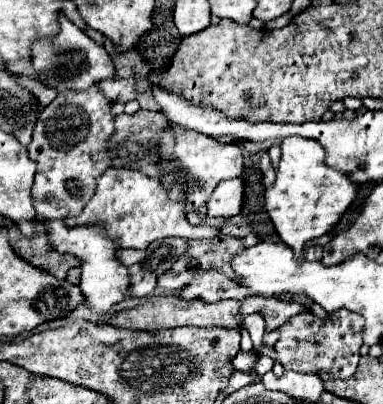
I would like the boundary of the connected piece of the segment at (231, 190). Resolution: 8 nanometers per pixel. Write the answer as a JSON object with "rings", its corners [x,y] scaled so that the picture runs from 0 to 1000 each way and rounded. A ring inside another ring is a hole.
{"rings":[[[634,438],[577,448],[540,498],[540,532],[546,537],[624,532],[629,512],[634,512],[634,478],[640,478],[640,443]]]}

